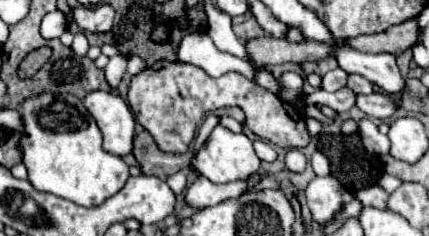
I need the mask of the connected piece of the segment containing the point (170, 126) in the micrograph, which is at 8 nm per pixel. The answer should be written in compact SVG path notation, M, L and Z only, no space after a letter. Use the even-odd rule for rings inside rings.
M159 60L143 72L135 74L129 84L129 106L135 112L137 122L153 136L157 148L167 154L183 154L189 150L189 144L195 136L197 122L217 108L239 106L245 114L247 128L265 142L271 142L281 148L305 148L311 140L305 114L277 98L273 92L257 86L239 72L229 72L219 78L209 78L201 68L189 66L183 62ZM155 98L159 98L159 112L155 110Z

